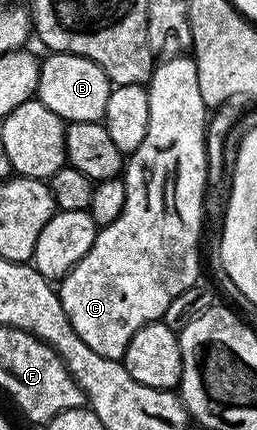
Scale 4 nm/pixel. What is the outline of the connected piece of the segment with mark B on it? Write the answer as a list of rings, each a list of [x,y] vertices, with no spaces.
[[[52,53],[41,62],[38,89],[35,98],[46,109],[58,113],[58,117],[68,123],[78,121],[101,122],[106,113],[106,101],[110,97],[113,84],[108,81],[108,74],[95,63],[81,55]]]

